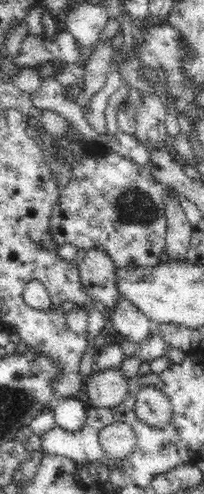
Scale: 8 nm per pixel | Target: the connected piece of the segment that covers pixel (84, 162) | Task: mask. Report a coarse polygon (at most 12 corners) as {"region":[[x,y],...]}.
{"region":[[113,152],[75,160],[53,243],[158,265],[165,186]]}

